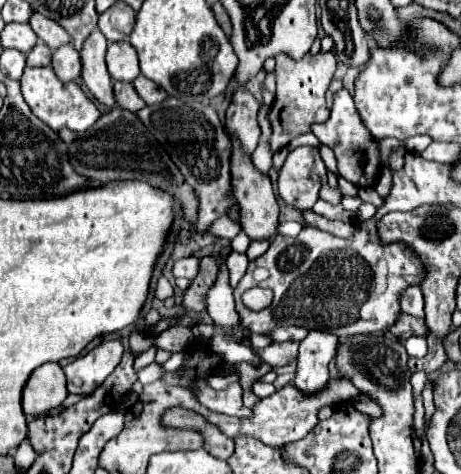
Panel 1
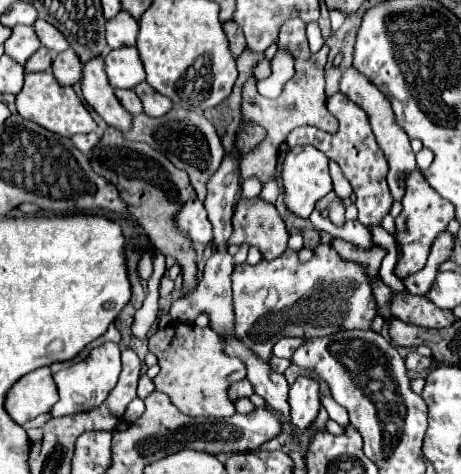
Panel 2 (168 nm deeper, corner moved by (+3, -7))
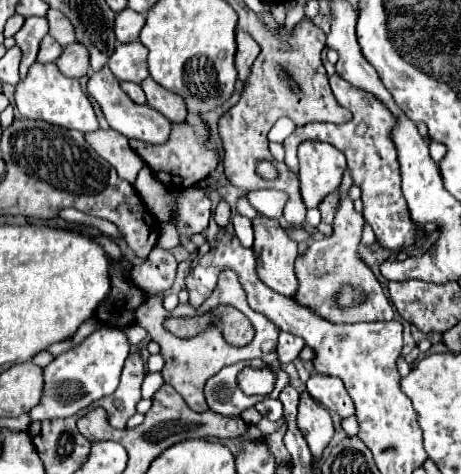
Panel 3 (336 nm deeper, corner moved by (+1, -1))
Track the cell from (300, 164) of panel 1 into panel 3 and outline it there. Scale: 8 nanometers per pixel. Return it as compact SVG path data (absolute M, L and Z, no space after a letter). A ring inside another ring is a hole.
M305 140L299 144L299 184L307 208L315 208L321 198L333 192L343 176L345 156L331 144Z

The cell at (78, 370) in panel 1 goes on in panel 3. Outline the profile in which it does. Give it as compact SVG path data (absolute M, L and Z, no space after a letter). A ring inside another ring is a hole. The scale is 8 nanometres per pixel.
M101 326L79 346L69 352L57 356L49 366L43 368L45 390L41 404L31 410L31 420L47 420L47 418L67 418L97 402L103 396L115 392L119 384L119 376L123 370L123 362L129 354L129 342L125 334L117 328Z

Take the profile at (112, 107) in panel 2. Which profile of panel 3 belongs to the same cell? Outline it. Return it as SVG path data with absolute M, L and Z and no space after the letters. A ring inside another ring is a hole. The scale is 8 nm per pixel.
M103 66L101 70L93 72L89 76L89 82L87 82L87 92L99 102L109 126L117 132L121 132L123 136L127 138L137 138L137 140L145 140L145 142L165 142L167 136L169 136L169 120L163 118L157 110L149 108L147 104L139 106L135 104L119 86L119 80L111 74L111 70L107 66Z

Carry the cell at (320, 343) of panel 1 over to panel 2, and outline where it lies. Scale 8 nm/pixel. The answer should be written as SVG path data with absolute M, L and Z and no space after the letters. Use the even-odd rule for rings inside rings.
M307 376L297 378L289 390L291 404L291 422L297 428L309 428L319 414L319 384Z

